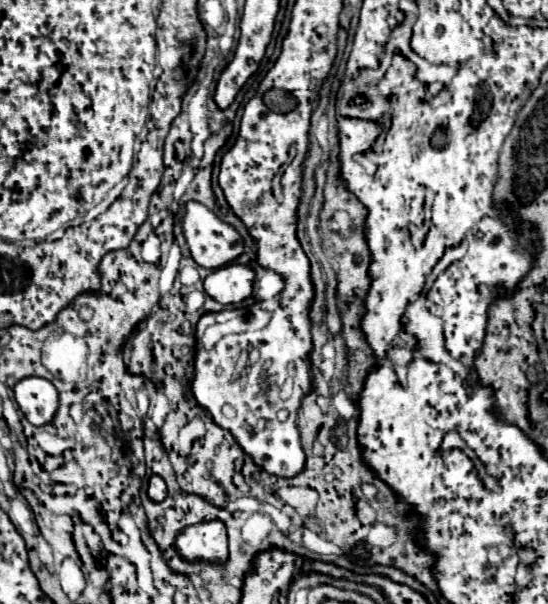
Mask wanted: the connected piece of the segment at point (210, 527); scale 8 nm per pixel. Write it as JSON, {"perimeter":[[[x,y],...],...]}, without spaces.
{"perimeter":[[[207,521],[185,527],[175,537],[177,553],[185,561],[225,563],[227,561],[227,531],[221,521]]]}

